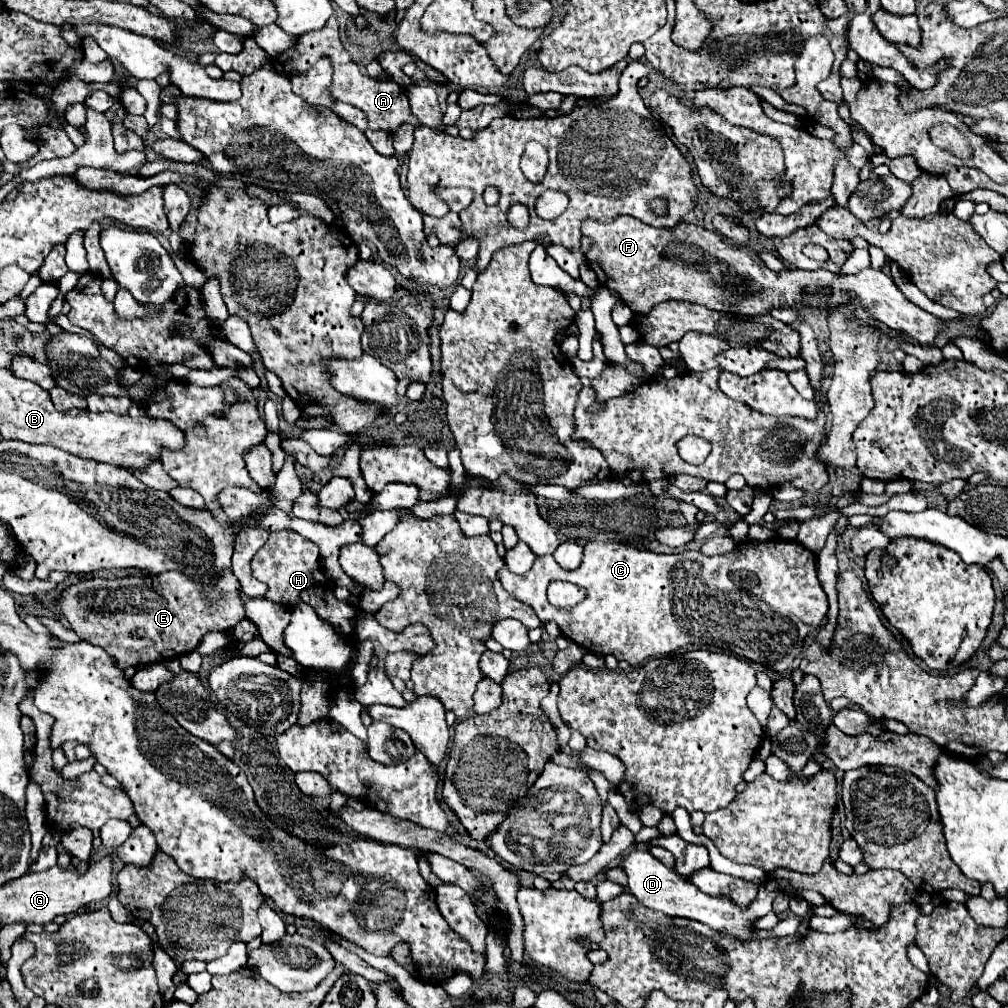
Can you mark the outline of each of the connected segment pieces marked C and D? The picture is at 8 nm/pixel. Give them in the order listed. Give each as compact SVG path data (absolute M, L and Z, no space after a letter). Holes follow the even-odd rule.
M779 537L765 543L745 541L739 543L739 549L715 557L707 557L701 551L659 555L627 543L585 543L585 557L573 571L561 569L553 555L541 555L525 575L513 575L507 571L507 567L503 567L501 583L515 599L533 607L541 621L557 621L561 633L573 643L597 655L615 655L617 661L627 661L633 668L647 659L658 658L677 651L683 645L697 643L717 645L719 649L733 651L749 661L763 663L775 673L785 673L795 655L801 655L803 639L821 625L821 619L829 611L827 595L817 579L815 553L807 551L797 541L785 541ZM553 579L563 579L585 587L585 599L567 609L553 607L545 595L547 585Z
M635 849L627 857L623 857L621 869L627 873L629 893L639 901L639 905L653 909L653 911L663 911L665 915L671 915L671 917L687 917L687 919L701 921L701 923L709 925L711 929L727 931L727 933L739 937L741 941L751 939L751 931L753 931L751 923L757 917L763 917L767 911L771 911L771 903L779 893L777 883L765 881L765 883L759 885L759 895L753 901L753 905L749 905L749 909L741 911L739 907L733 907L733 903L729 903L729 899L717 899L717 897L705 895L693 883L681 879L673 869L667 869L661 861L657 861L645 849Z

